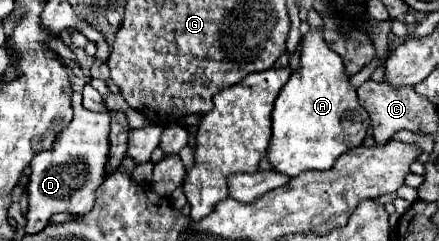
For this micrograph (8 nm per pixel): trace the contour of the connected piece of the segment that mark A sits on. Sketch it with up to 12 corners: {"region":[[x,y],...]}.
{"region":[[324,26],[274,102],[272,168],[328,170],[370,116]]}

